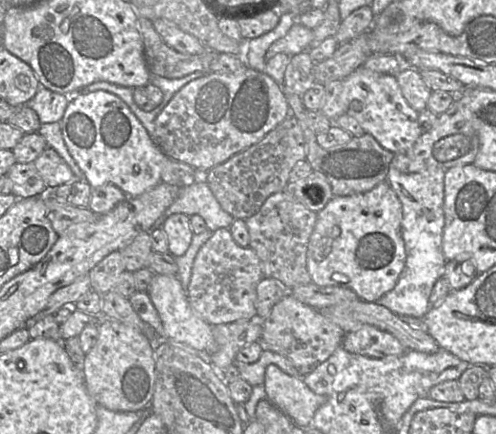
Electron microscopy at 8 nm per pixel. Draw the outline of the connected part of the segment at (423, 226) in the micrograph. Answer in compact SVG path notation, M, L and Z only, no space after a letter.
M389 168L386 181L397 194L403 209L401 234L406 261L395 287L376 302L400 317L422 319L432 307L430 295L436 281L443 277L446 258L442 251L445 224L443 211L445 169L428 169L405 174Z

